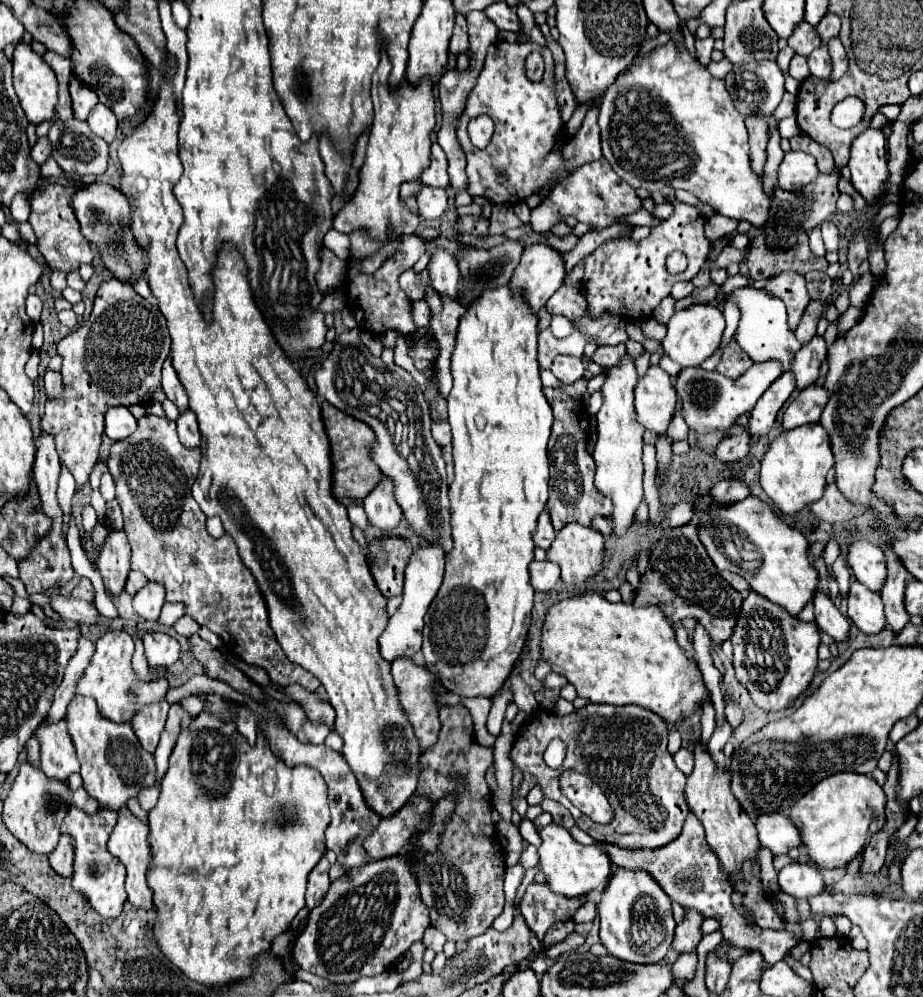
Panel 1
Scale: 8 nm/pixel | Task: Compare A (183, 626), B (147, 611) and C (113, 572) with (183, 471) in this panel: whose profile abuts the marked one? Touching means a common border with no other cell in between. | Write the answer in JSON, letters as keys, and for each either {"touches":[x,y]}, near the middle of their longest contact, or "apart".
{"A":{"touches":[193,619]},"B":{"touches":[162,587]},"C":{"touches":[130,548]}}

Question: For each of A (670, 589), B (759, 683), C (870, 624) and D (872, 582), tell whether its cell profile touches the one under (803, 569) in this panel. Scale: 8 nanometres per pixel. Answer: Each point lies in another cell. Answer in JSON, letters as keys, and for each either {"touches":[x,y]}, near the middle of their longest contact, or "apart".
{"A":{"touches":[704,546]},"B":{"touches":[773,602]},"C":"apart","D":"apart"}

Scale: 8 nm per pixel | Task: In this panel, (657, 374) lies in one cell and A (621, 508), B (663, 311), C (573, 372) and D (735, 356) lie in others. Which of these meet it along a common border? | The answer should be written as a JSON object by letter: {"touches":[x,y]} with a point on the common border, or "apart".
{"A":{"touches":[634,405]},"B":"apart","C":"apart","D":"apart"}

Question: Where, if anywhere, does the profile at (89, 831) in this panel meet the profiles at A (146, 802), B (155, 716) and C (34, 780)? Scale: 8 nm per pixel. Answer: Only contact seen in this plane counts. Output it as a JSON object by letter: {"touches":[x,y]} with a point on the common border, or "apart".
{"A":"apart","B":"apart","C":{"touches":[63,817]}}

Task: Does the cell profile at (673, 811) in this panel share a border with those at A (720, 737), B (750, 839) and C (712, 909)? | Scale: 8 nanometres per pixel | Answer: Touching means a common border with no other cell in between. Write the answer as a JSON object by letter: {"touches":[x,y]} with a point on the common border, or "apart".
{"A":"apart","B":{"touches":[684,795]},"C":{"touches":[649,849]}}

